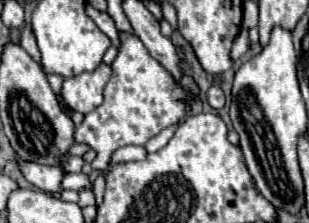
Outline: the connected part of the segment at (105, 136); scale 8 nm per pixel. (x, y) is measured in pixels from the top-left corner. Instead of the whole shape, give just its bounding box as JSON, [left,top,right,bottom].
[74,31,186,173]

